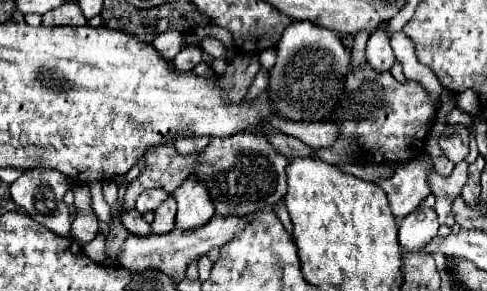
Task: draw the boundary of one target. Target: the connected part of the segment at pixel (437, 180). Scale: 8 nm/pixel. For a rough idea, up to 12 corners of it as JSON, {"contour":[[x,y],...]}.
{"contour":[[468,164],[452,176],[428,174],[440,224],[454,226],[452,202],[468,180]]}

